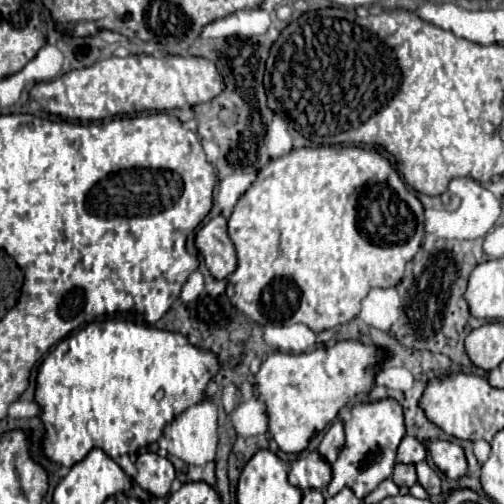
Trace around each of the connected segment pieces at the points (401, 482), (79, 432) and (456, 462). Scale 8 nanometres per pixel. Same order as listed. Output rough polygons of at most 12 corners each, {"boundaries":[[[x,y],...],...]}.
{"boundaries":[[[396,464],[392,480],[406,488],[416,484],[414,464]],[[120,318],[38,370],[44,454],[156,444],[206,400],[212,350]],[[436,440],[430,444],[434,464],[452,480],[466,474],[464,450]]]}

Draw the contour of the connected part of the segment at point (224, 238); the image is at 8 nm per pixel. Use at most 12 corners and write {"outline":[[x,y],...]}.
{"outline":[[224,216],[196,234],[196,248],[216,280],[228,278],[238,256]]}

